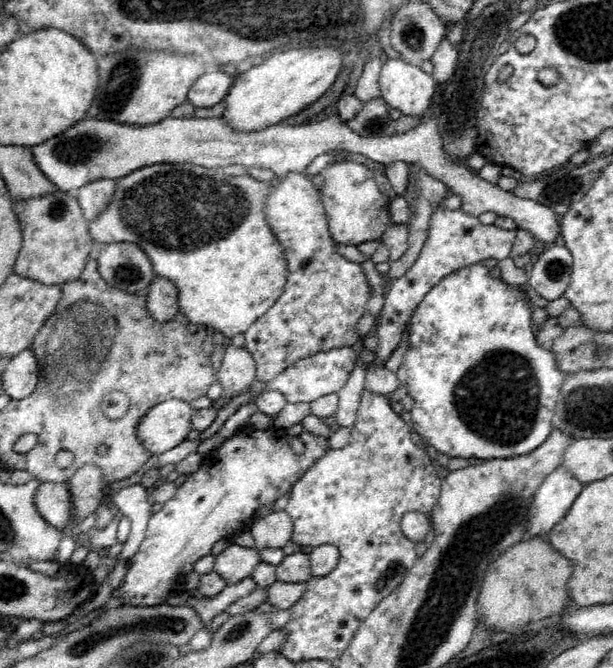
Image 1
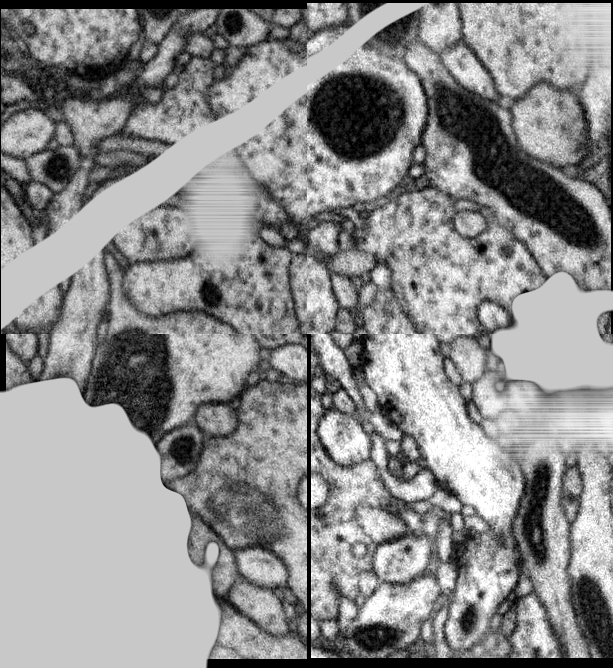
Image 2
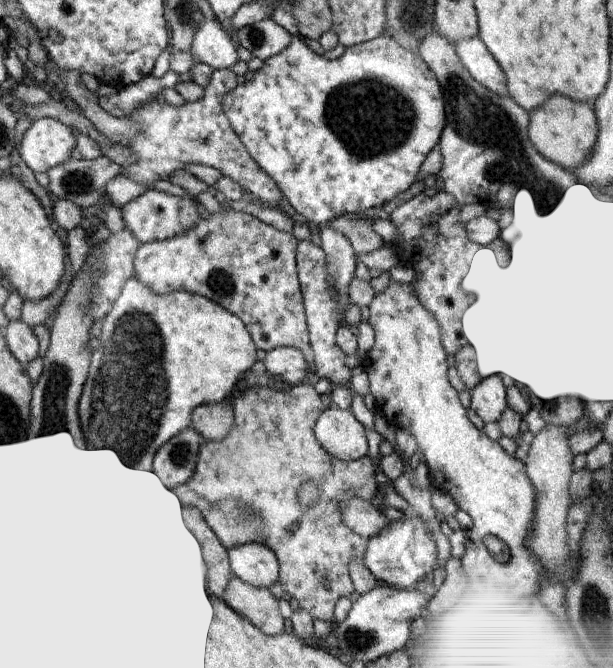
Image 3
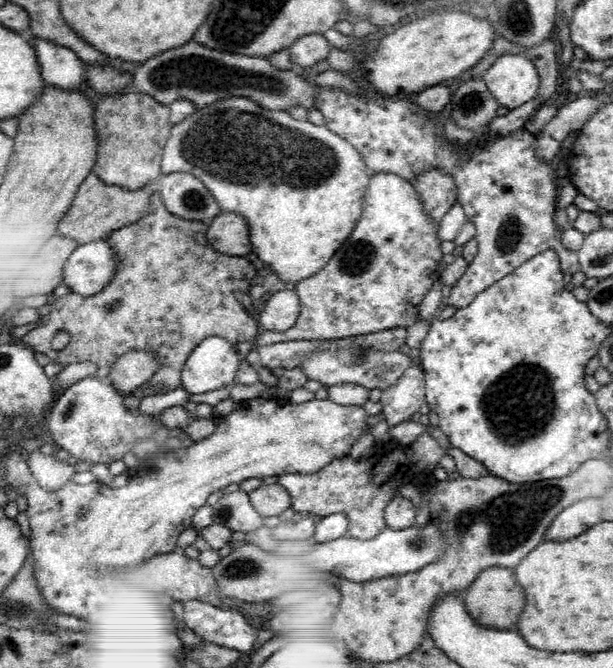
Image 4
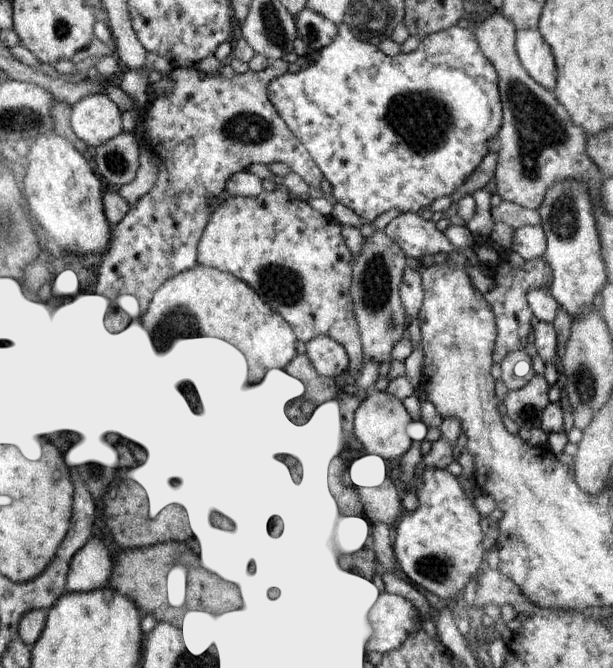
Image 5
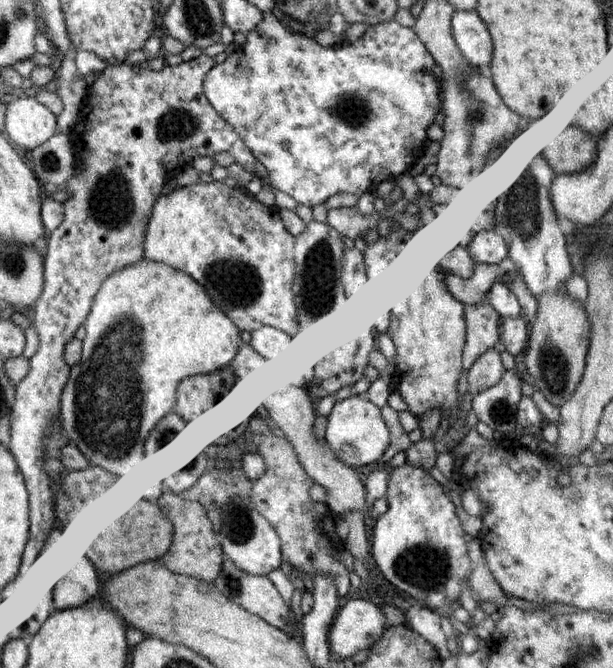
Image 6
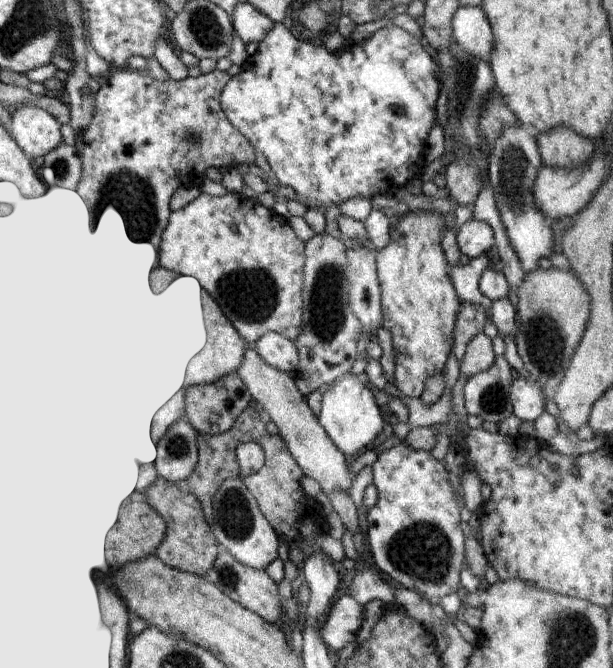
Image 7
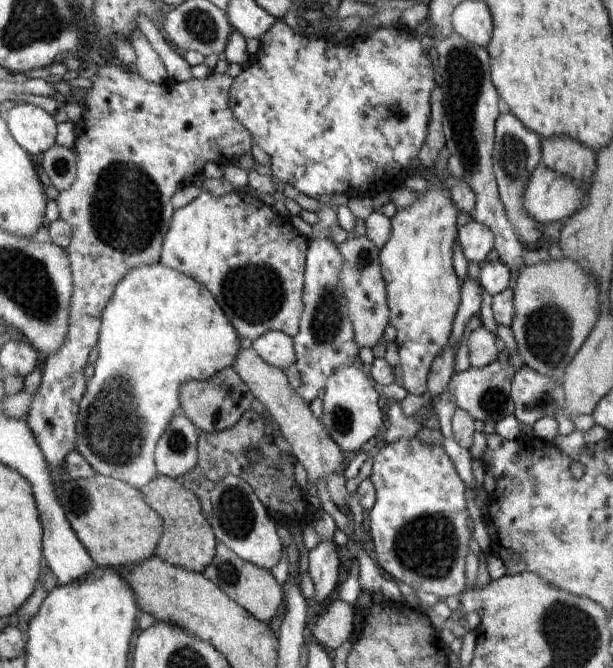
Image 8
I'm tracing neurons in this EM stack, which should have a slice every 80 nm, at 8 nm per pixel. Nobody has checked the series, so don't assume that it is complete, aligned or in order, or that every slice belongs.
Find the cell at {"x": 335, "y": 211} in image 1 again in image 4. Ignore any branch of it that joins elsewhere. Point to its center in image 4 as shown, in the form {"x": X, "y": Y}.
{"x": 437, "y": 194}

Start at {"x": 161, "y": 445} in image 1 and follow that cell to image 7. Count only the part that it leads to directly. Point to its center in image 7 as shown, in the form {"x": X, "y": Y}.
{"x": 349, "y": 414}

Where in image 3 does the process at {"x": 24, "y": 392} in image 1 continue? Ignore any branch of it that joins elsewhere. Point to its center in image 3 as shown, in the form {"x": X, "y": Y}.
{"x": 257, "y": 565}

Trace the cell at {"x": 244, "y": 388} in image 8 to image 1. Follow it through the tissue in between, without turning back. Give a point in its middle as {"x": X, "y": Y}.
{"x": 162, "y": 304}

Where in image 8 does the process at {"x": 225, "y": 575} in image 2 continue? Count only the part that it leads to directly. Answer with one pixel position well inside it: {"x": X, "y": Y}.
{"x": 188, "y": 542}

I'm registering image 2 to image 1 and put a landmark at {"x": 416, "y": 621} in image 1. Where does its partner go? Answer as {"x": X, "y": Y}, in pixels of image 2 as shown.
{"x": 568, "y": 237}

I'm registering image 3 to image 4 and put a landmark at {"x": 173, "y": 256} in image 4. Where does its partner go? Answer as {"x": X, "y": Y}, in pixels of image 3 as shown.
{"x": 235, "y": 471}

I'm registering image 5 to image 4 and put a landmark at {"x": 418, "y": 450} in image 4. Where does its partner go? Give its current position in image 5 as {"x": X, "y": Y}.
{"x": 467, "y": 222}

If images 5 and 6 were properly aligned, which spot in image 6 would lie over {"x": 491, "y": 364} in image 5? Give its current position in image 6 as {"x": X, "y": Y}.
{"x": 460, "y": 369}

